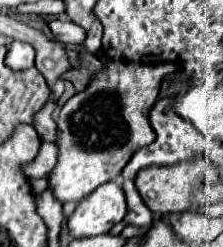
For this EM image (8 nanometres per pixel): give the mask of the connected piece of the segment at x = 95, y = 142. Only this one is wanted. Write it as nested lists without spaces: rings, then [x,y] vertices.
[[[106,63],[100,71],[96,71],[88,83],[88,87],[74,97],[70,97],[56,113],[56,147],[58,147],[58,163],[48,175],[48,187],[60,203],[66,201],[80,201],[90,195],[98,185],[108,183],[122,173],[128,159],[134,151],[152,143],[156,135],[152,135],[152,127],[148,127],[148,119],[144,111],[152,107],[158,99],[160,81],[164,75],[174,73],[178,66],[175,63],[158,63],[158,65],[142,65],[142,63]]]

